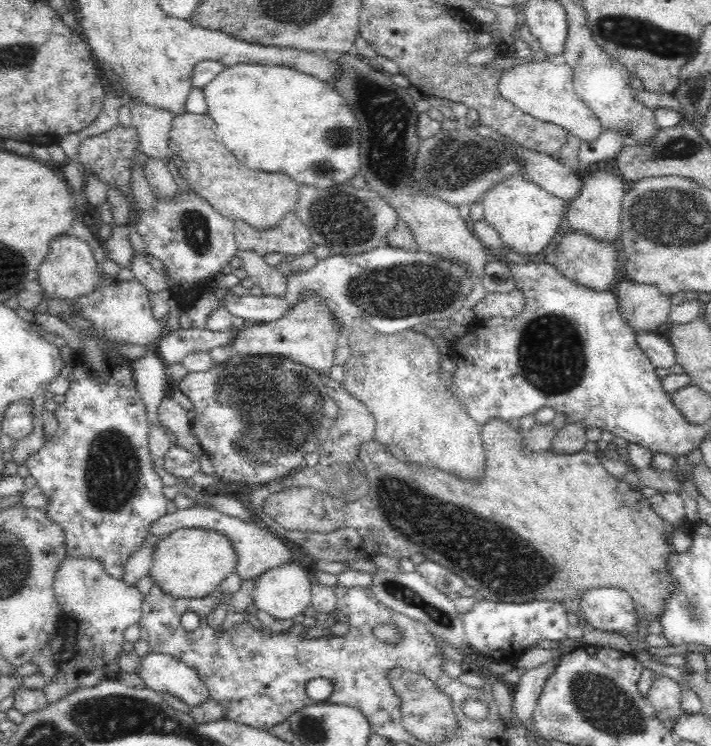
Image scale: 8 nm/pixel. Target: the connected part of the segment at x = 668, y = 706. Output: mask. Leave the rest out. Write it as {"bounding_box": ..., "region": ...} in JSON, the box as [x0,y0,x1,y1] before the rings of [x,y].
{"bounding_box":[648,674,681,730],"region":[[[657,674],[648,688],[648,700],[654,705],[656,716],[668,730],[676,724],[681,708],[681,685],[672,677]]]}

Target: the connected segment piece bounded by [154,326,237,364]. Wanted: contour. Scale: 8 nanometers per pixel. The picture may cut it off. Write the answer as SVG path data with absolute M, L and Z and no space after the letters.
M194 326L187 329L180 327L175 331L165 331L162 338L156 342L154 349L166 364L182 362L183 358L191 352L210 352L217 346L228 348L234 330L237 330L234 326L225 331L213 331Z

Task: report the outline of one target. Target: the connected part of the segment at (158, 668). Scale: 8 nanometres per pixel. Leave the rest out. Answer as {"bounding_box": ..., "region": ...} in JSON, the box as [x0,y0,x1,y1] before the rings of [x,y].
{"bounding_box":[136,651,209,707],"region":[[[150,651],[140,656],[136,674],[146,687],[178,696],[189,707],[198,706],[209,697],[208,689],[196,670],[168,654]]]}

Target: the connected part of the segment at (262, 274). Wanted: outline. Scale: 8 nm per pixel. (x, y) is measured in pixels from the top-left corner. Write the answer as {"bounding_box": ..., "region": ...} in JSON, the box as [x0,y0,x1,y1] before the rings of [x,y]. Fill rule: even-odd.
{"bounding_box":[237,249,288,296],"region":[[[237,249],[237,255],[242,259],[241,266],[247,272],[247,277],[254,281],[254,286],[262,289],[268,296],[287,296],[288,278],[278,272],[276,267],[268,265],[264,257],[252,250]]]}

